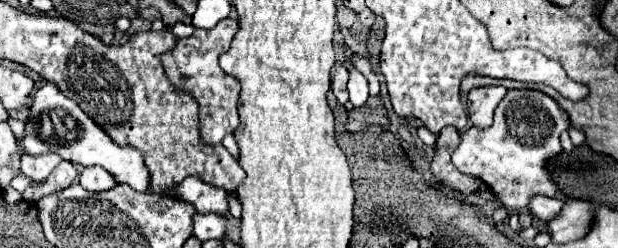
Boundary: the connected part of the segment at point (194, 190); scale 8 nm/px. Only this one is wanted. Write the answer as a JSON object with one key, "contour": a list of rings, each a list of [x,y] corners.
{"contour":[[[187,176],[179,184],[179,188],[165,190],[165,196],[175,198],[175,200],[185,202],[185,204],[193,204],[199,214],[207,214],[207,212],[227,214],[229,212],[227,190],[211,186],[197,176]]]}

